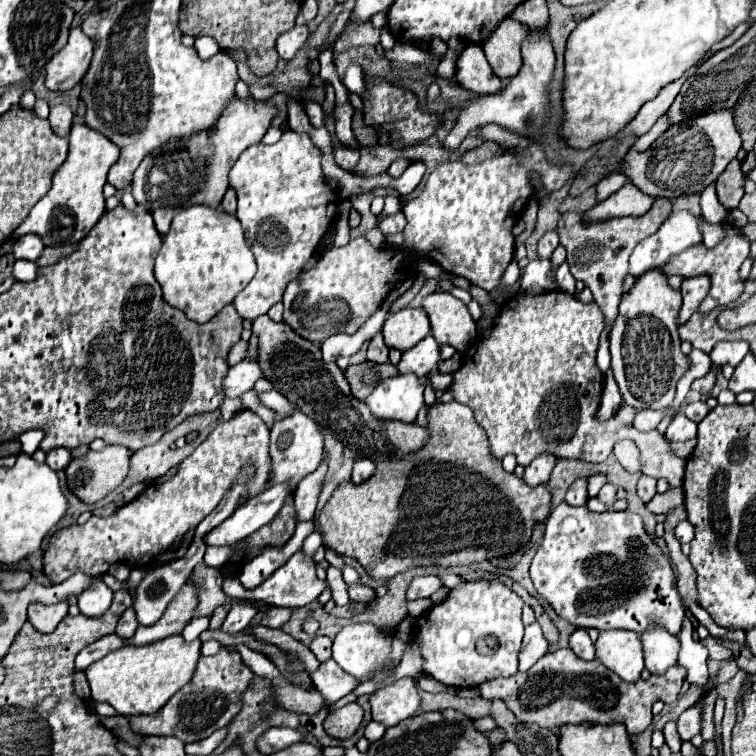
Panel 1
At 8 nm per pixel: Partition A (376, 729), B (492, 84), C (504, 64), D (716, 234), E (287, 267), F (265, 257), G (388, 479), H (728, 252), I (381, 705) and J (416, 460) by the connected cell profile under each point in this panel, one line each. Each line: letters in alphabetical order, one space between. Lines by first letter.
A
B
C
D
E F
G J
H
I

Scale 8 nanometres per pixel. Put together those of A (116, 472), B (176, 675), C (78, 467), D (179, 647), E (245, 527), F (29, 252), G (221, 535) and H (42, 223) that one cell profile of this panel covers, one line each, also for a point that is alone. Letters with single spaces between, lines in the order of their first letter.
A C
B D
E G
F
H

